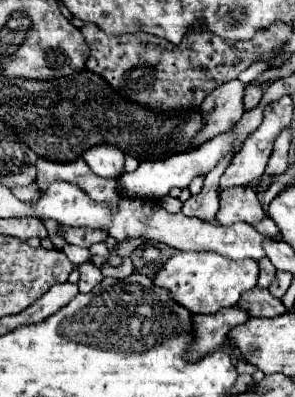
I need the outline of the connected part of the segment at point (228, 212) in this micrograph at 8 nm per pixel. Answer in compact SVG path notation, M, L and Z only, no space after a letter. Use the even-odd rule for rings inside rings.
M229 187L219 191L219 203L217 221L221 225L233 225L239 221L255 225L265 219L263 207L251 187Z

